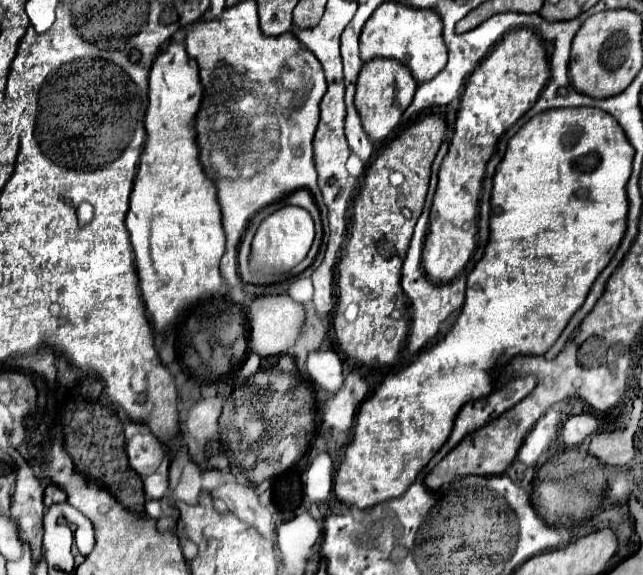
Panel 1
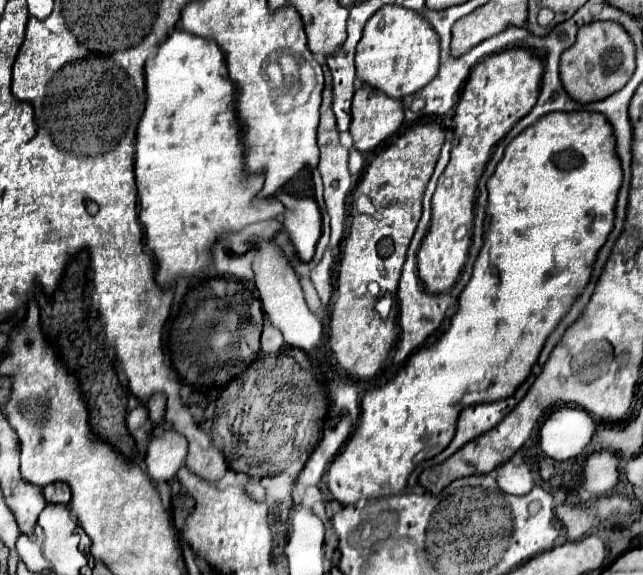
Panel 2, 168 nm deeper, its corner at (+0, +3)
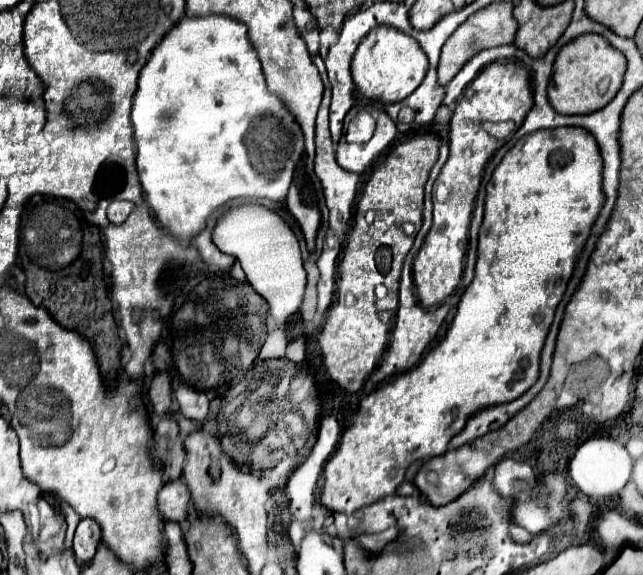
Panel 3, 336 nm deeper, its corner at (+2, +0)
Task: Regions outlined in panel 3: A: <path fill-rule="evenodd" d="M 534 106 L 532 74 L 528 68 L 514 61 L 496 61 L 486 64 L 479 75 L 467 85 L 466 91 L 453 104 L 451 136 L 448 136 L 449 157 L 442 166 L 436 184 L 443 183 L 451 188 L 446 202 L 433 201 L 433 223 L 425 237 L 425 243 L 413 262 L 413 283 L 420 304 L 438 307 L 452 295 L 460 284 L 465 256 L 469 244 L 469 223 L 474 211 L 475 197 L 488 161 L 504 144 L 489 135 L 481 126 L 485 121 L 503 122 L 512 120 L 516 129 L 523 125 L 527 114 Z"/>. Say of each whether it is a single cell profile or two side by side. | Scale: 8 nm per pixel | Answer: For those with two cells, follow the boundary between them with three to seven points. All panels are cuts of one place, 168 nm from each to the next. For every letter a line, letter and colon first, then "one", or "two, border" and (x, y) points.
A: one

